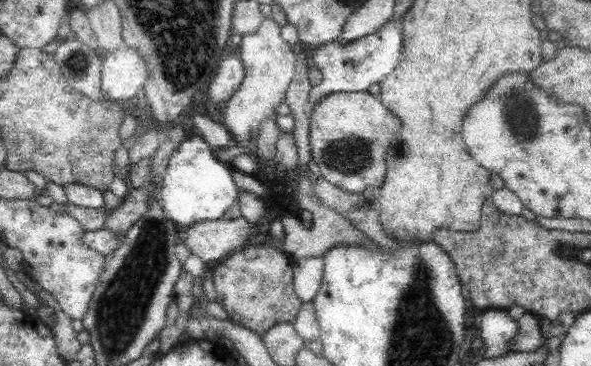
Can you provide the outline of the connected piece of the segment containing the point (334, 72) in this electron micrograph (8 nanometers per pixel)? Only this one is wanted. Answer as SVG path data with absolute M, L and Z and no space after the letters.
M389 18L379 30L373 34L367 34L363 38L357 38L349 44L325 43L315 49L311 64L323 74L320 84L312 87L309 93L309 102L305 106L310 114L318 103L331 93L354 93L367 91L372 84L380 82L393 72L400 60L402 51L402 23L396 22L395 18Z

